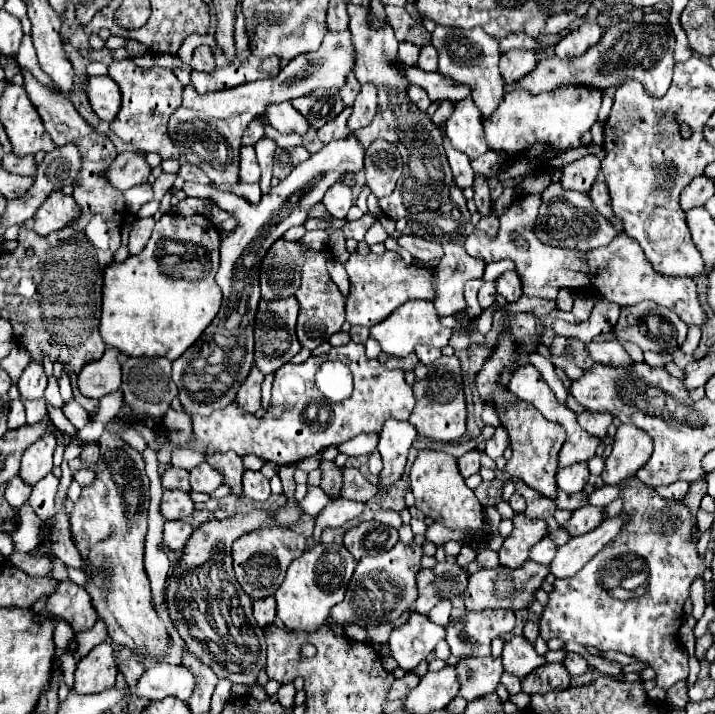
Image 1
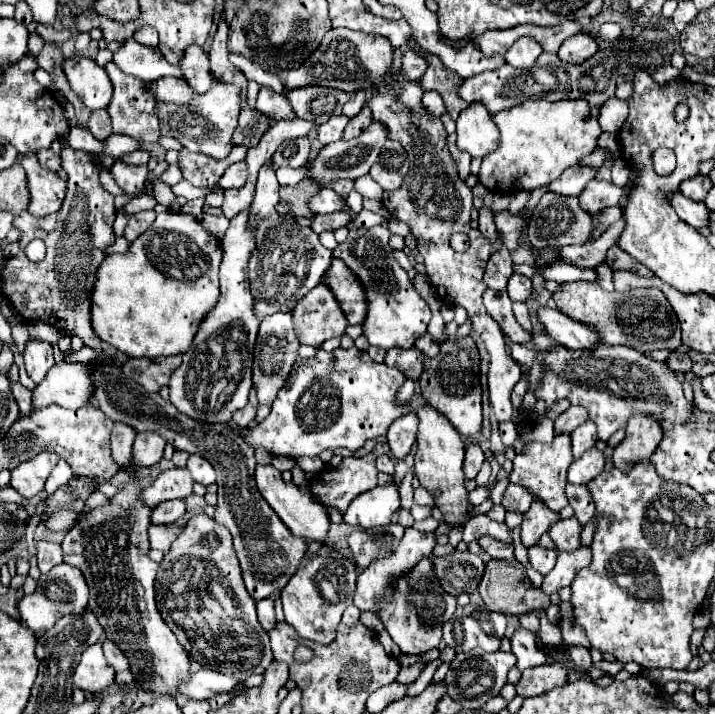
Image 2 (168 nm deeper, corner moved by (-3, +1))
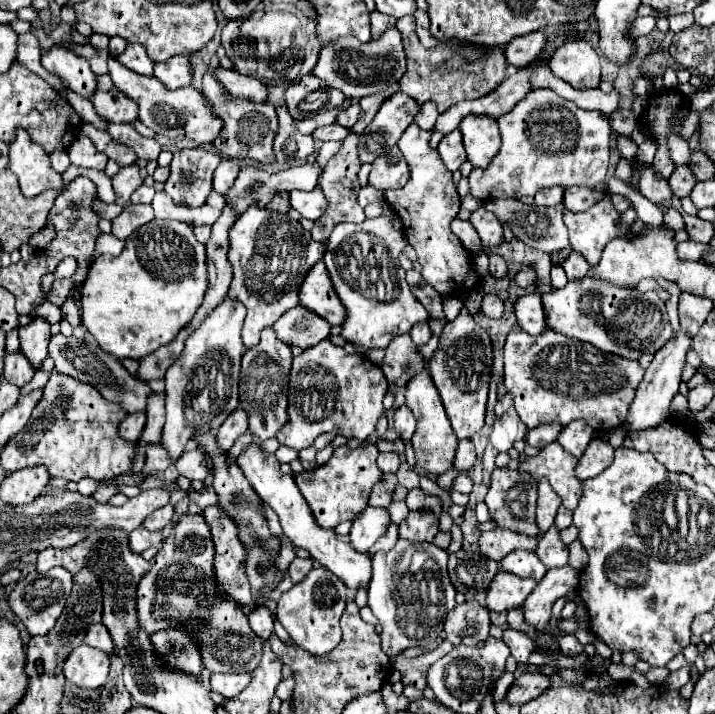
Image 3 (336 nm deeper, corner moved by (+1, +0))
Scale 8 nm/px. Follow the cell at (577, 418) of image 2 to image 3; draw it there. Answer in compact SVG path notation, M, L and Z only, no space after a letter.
M542 424L540 428L528 430L524 442L534 448L544 448L546 444L556 440L556 436L560 434L560 428L564 428L564 424Z

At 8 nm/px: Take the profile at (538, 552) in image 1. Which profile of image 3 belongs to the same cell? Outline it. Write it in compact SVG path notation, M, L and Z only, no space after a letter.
M512 550L502 560L502 570L512 572L520 578L542 580L548 568L544 568L544 564L540 564L540 558L534 552L530 552L530 550Z

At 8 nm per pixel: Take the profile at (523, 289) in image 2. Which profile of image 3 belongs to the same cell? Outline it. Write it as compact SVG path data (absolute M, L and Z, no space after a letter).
M524 266L524 268L520 268L520 272L516 274L514 282L516 282L516 286L520 286L520 288L528 288L530 284L534 284L534 278L536 278L534 270L528 268L528 266Z

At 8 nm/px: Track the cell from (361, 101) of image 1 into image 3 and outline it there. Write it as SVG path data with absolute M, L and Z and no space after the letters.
M350 132L344 142L342 142L342 148L328 160L324 172L322 172L322 178L320 178L320 186L326 194L326 200L328 200L328 208L326 212L320 216L320 220L314 222L314 228L312 228L312 238L314 240L328 240L332 228L340 222L350 222L352 224L360 224L366 220L363 208L358 204L356 200L356 194L360 190L358 186L358 180L356 180L356 174L358 174L358 168L360 168L360 162L358 162L358 156L356 156L356 150L346 150L346 142L358 142L358 134Z

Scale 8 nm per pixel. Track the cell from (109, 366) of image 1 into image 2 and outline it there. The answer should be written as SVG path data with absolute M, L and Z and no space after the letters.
M54 365L42 383L32 391L32 409L42 409L52 403L76 409L92 397L92 379L88 379L88 367L76 365Z

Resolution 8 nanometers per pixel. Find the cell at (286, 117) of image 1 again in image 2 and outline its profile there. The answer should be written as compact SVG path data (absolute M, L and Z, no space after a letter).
M260 85L258 99L256 99L256 109L266 113L272 119L292 119L292 107L288 107L288 99L284 95L274 93L270 87Z

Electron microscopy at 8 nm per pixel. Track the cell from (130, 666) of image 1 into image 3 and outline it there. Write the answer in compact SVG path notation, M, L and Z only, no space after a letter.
M102 622L88 628L84 642L86 642L88 646L92 646L92 648L98 648L98 650L106 652L106 654L112 654L112 650L114 650L112 638L110 638L110 634L108 634L108 630L104 628Z

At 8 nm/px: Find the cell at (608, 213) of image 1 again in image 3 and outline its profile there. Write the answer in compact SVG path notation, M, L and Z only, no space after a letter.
M570 186L564 192L564 206L570 212L584 212L596 200L604 200L604 196L610 196L608 190L596 190L596 188L580 188L580 186Z

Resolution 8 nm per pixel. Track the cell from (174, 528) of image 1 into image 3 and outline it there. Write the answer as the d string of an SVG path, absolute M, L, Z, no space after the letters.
M136 528L130 536L130 546L132 546L132 550L134 552L144 552L146 548L150 548L150 546L158 546L158 544L162 544L162 534L160 532L150 532L150 530L146 530L146 528Z

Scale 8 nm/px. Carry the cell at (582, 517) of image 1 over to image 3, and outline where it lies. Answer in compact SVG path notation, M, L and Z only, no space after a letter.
M552 526L544 536L540 536L536 554L548 568L558 568L568 562L568 546L560 538L560 530Z

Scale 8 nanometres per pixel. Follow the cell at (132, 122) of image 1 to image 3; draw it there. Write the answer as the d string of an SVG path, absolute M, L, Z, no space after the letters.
M108 74L98 76L98 88L90 100L100 116L114 124L134 124L138 120L136 102L120 92Z

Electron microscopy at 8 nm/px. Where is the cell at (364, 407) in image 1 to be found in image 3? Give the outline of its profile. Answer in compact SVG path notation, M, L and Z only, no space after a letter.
M324 340L294 358L288 392L288 424L276 434L276 440L296 452L310 448L316 436L332 430L348 440L366 442L376 430L378 420L386 416L382 404L386 392L388 380L380 366L372 364L364 354L346 354L344 348Z

